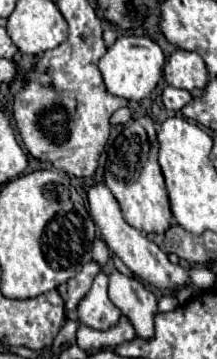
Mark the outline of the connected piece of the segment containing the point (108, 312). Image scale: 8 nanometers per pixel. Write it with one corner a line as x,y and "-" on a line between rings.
99,273
95,277
93,287
89,289
89,295
81,299
77,307
77,317
81,323
93,329
109,329
119,321
121,311
107,297
107,275
105,273

